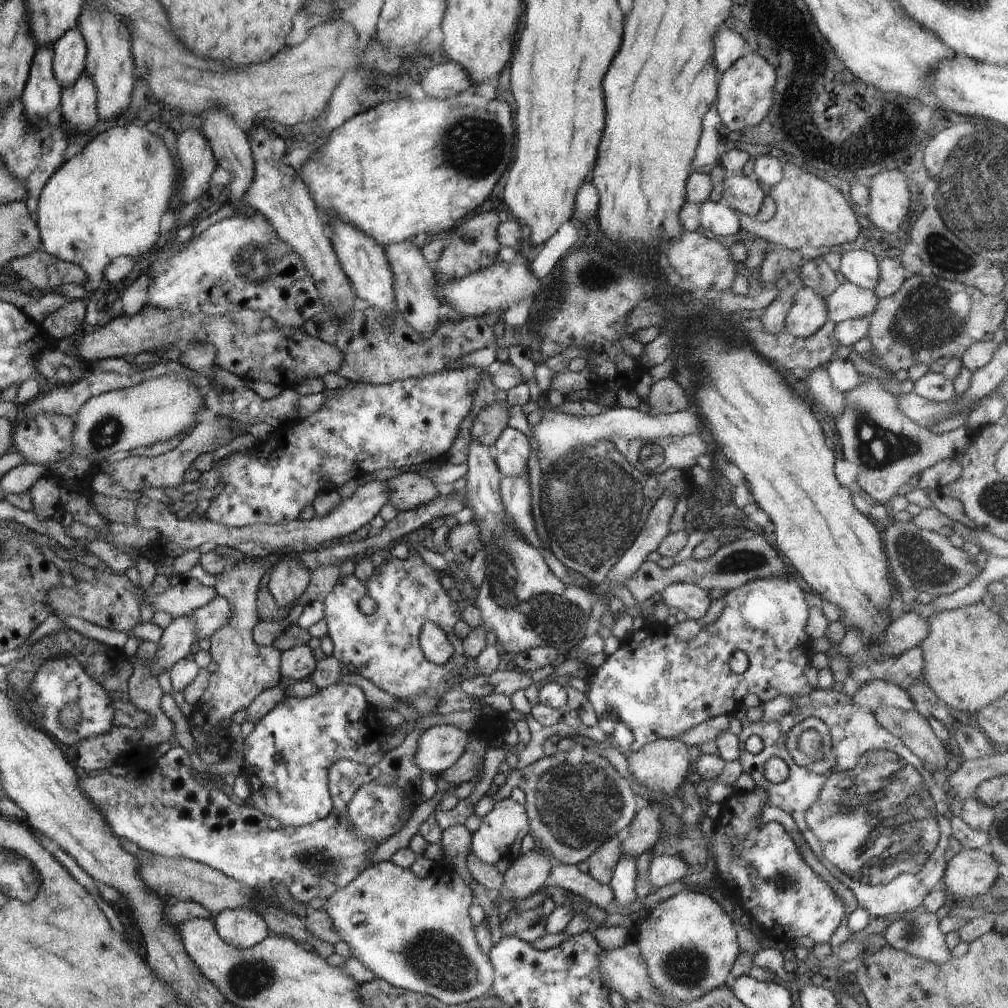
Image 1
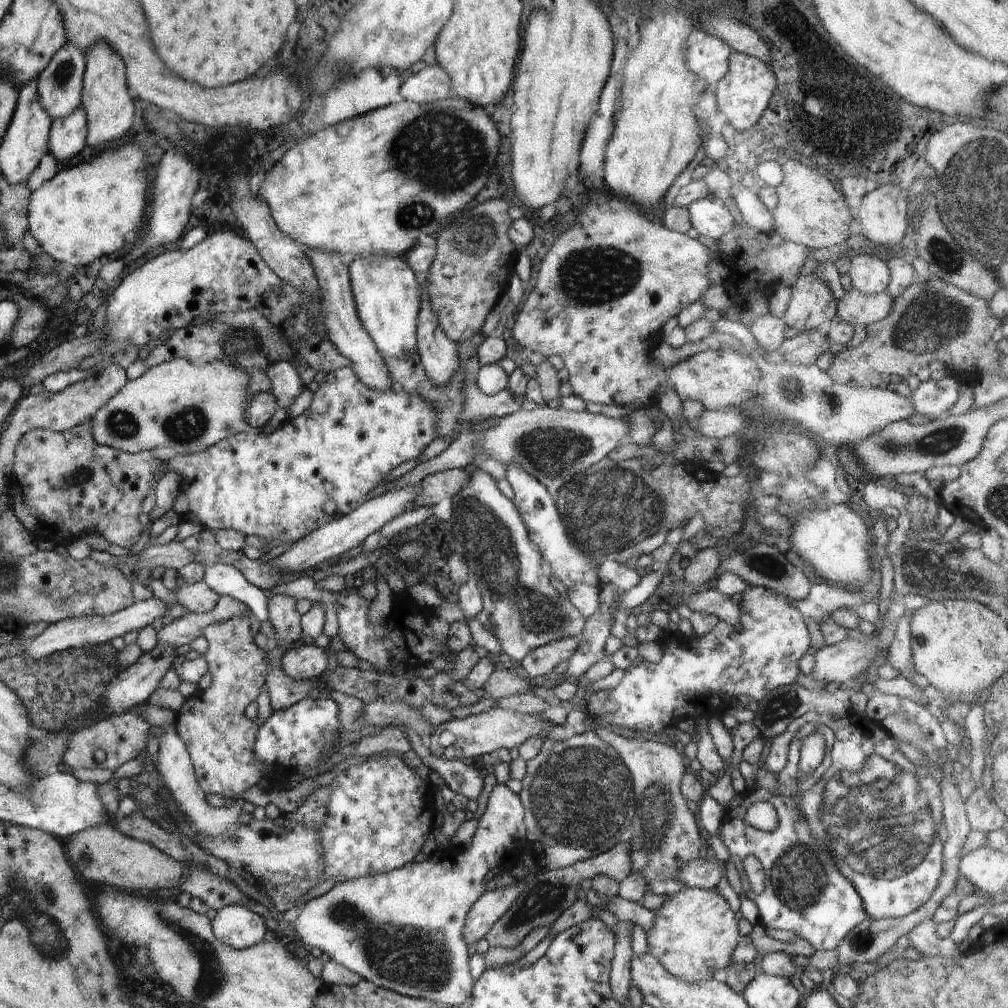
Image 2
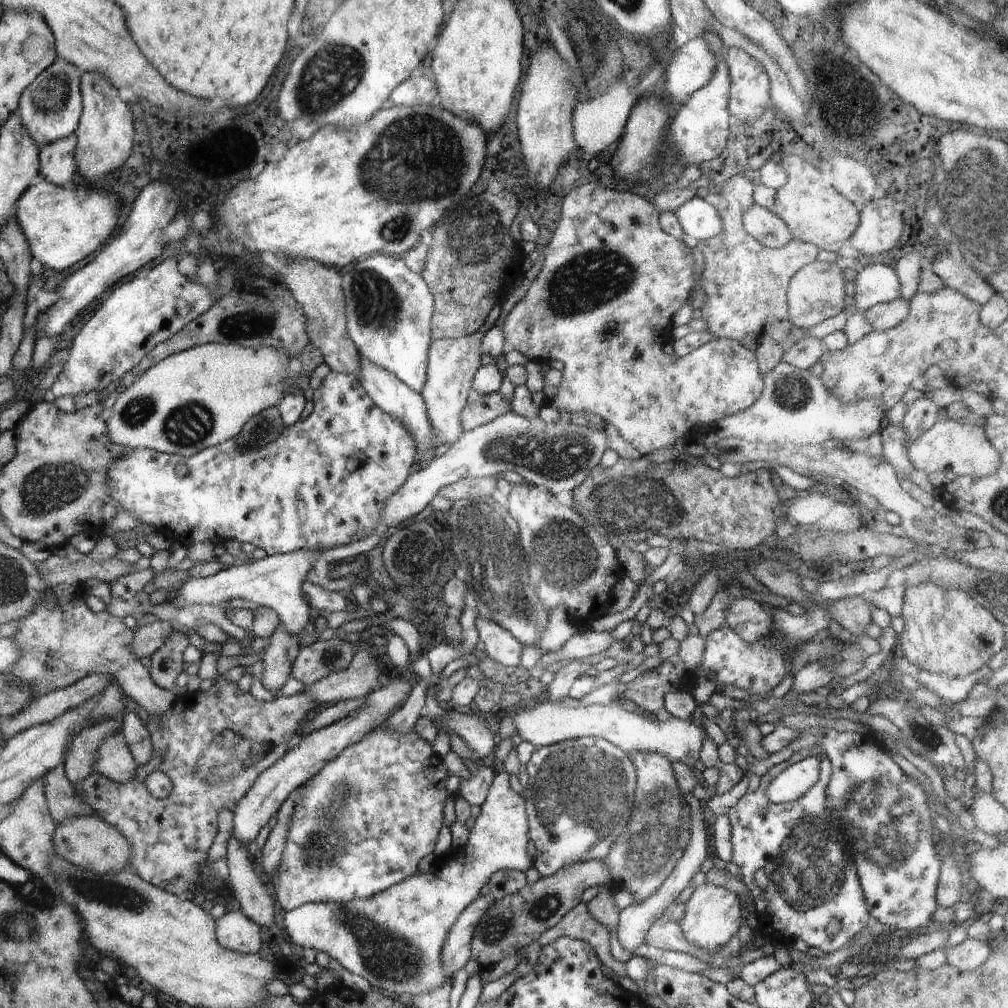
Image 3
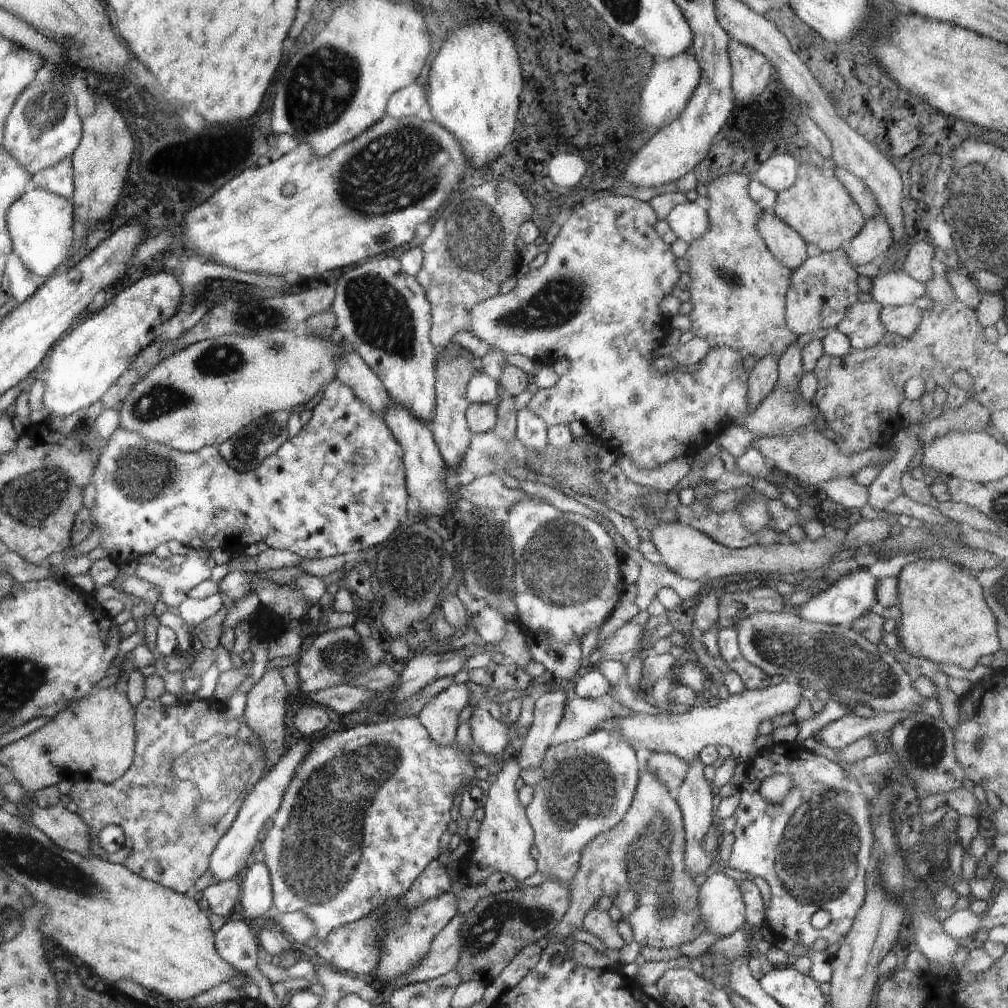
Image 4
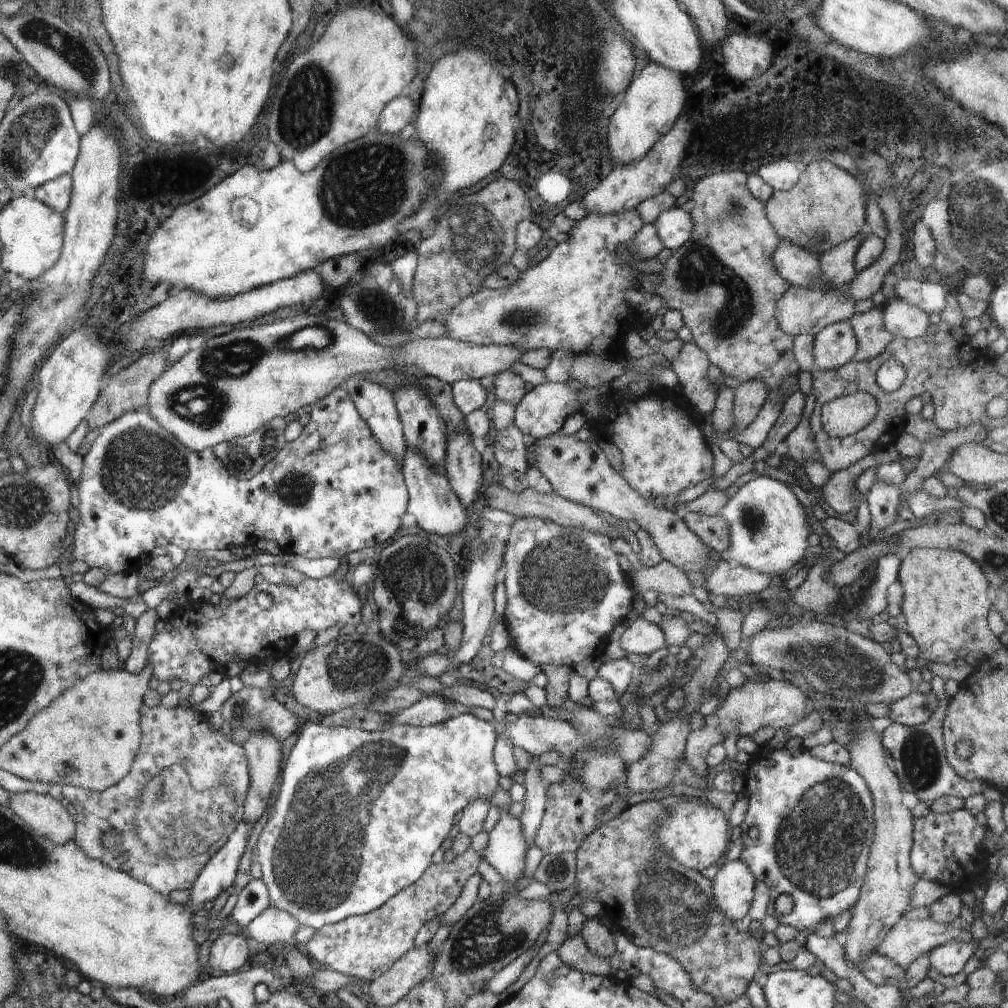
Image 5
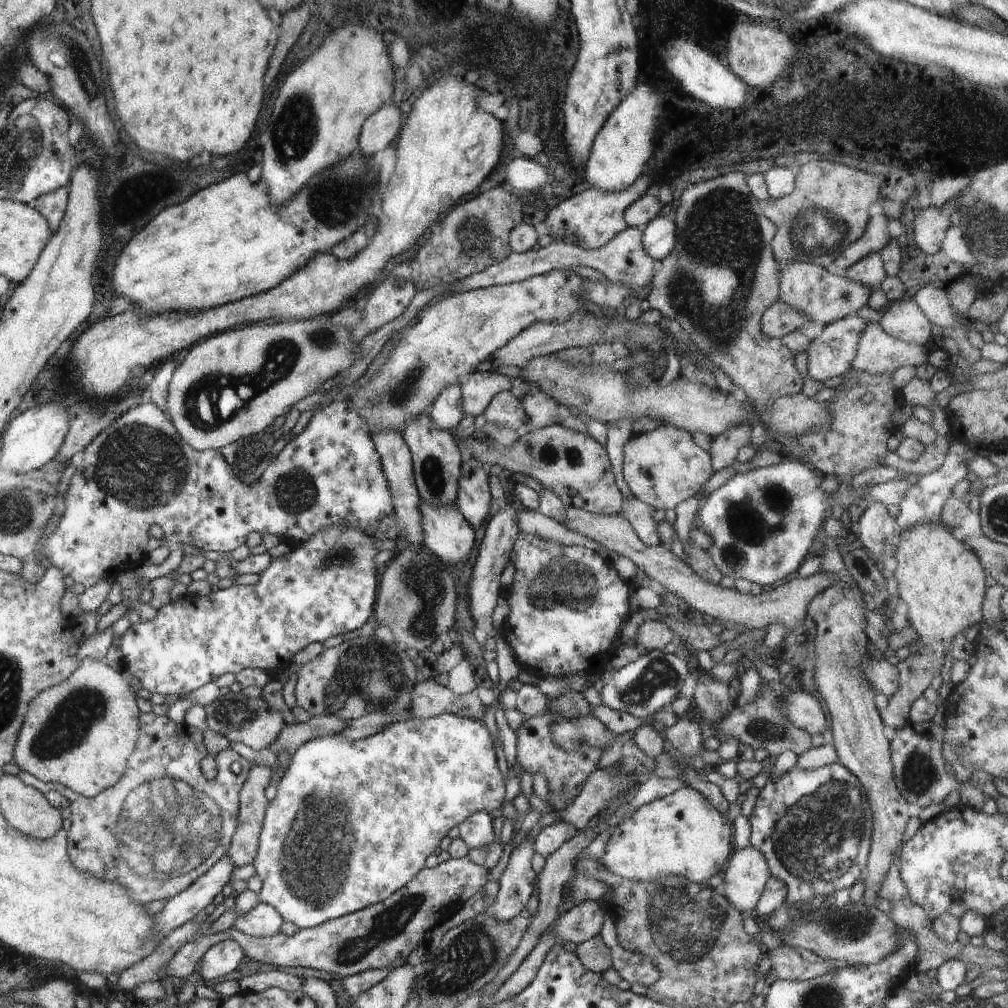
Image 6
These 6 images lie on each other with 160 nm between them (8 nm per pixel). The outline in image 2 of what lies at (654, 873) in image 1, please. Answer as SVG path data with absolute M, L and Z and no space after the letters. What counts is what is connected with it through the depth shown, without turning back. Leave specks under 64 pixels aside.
M698 856L696 860L682 864L677 880L691 889L711 889L718 884L725 871L725 864L722 862L707 862L705 858Z

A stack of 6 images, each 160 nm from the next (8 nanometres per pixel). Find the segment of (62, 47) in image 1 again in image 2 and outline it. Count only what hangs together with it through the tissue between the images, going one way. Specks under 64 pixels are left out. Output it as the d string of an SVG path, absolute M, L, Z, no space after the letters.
M67 43L37 76L39 99L54 120L67 118L78 110L76 106L80 106L80 96L83 96L84 66L87 60L82 51Z

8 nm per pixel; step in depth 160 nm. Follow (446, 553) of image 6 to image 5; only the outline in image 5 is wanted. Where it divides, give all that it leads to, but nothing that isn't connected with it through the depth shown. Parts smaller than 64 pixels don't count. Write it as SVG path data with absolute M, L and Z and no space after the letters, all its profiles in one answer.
M406 446L406 454L402 458L401 472L406 484L409 502L407 513L413 514L416 524L430 534L439 536L452 536L466 527L466 510L450 487L445 470L434 470L420 452Z

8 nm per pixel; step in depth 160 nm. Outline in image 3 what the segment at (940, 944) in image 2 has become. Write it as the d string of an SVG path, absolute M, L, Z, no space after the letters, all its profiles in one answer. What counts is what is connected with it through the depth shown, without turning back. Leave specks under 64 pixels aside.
M967 939L958 944L958 948L948 948L945 950L946 962L960 974L968 974L976 968L980 968L988 956L991 948L986 941Z

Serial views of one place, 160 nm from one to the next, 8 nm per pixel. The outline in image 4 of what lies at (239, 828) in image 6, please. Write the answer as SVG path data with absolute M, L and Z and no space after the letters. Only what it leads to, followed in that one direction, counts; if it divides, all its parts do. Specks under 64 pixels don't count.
M278 667L266 669L266 672L252 686L252 689L247 692L247 703L243 717L246 724L254 732L257 732L257 735L261 736L261 742L265 744L264 750L269 758L267 763L268 768L282 756L286 722L289 718L285 708L289 696L283 676L281 675L281 668Z

